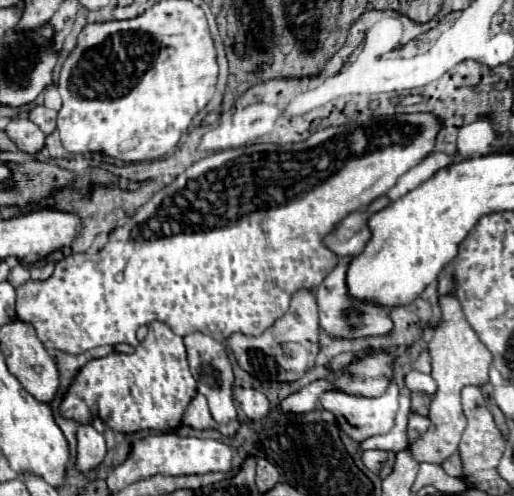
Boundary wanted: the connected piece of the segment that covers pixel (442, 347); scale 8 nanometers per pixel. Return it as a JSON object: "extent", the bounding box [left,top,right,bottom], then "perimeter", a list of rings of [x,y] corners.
{"extent":[412,293,492,465],"perimeter":[[[454,293],[440,295],[440,309],[442,309],[440,321],[434,327],[434,335],[428,343],[428,353],[430,353],[430,363],[432,363],[430,375],[434,377],[438,389],[430,403],[430,427],[420,439],[412,443],[414,459],[418,463],[434,463],[434,465],[440,465],[458,449],[458,441],[466,427],[466,417],[460,405],[462,387],[488,383],[488,369],[492,363],[492,353],[472,331]]]}

